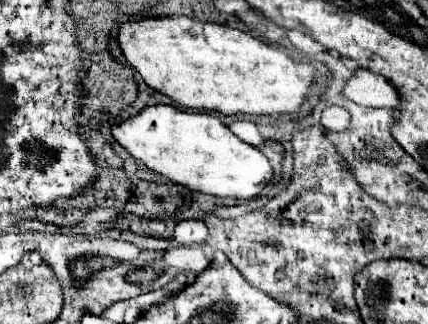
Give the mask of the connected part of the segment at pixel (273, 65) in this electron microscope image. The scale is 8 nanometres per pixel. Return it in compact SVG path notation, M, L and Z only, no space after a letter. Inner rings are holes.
M156 17L144 19L136 23L124 23L120 27L118 43L130 67L134 67L142 79L158 89L162 95L172 101L188 107L188 109L206 109L218 111L224 115L282 115L282 113L298 113L302 103L308 99L308 91L312 81L316 79L316 69L308 63L292 61L284 51L274 49L252 35L230 29L226 25L194 21L190 17Z

